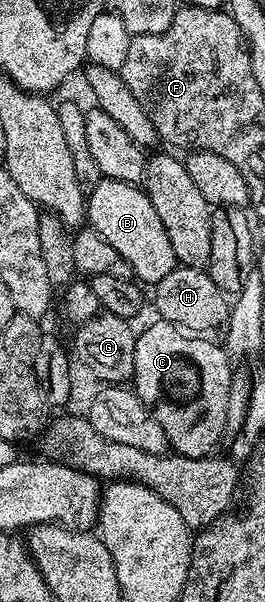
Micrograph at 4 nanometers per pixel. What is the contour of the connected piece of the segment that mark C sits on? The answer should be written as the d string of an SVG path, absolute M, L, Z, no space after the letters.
M154 322L135 336L133 391L164 429L174 454L210 455L227 431L229 389L233 378L231 359L218 343L196 339L171 323Z

